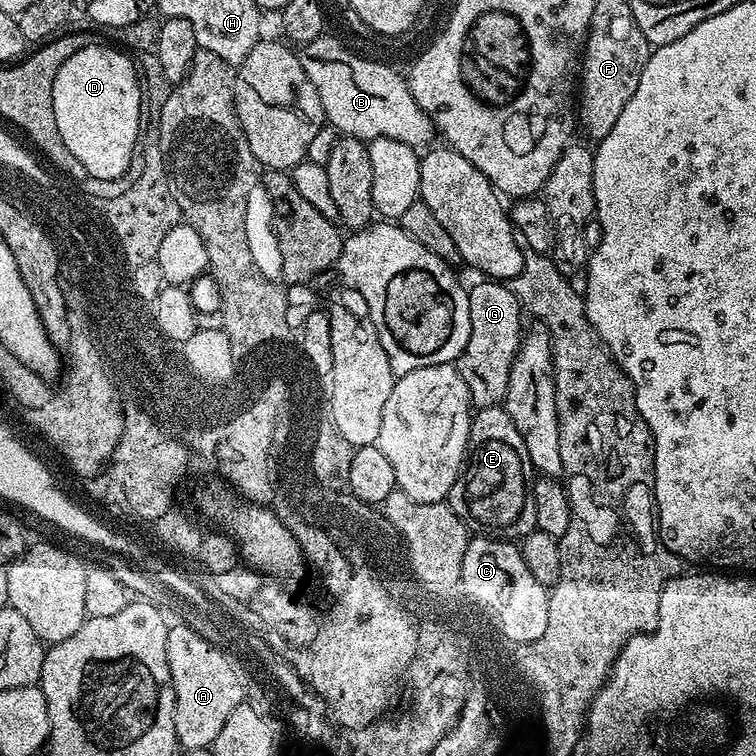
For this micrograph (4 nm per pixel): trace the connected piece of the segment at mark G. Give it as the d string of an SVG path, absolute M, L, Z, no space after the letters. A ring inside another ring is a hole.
M484 278L479 282L481 284L468 288L470 342L466 342L466 350L462 350L460 359L455 361L456 369L462 374L462 382L466 382L472 403L477 409L494 408L503 401L508 392L510 366L522 339L522 305L516 293L507 283L498 280Z

